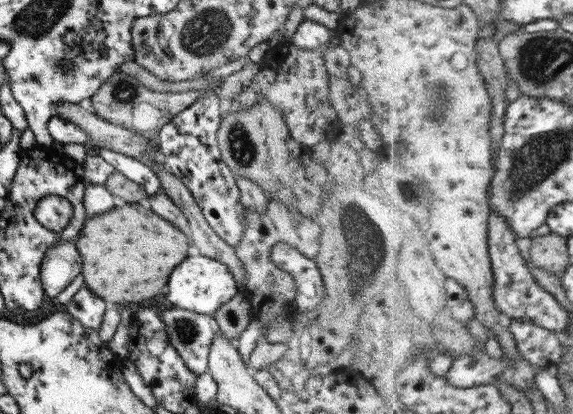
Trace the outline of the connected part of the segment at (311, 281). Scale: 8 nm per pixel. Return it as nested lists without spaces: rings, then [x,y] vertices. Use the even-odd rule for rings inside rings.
[[[276,243],[270,250],[271,262],[294,281],[296,312],[313,311],[323,295],[320,274],[315,261],[302,257],[286,243]]]

